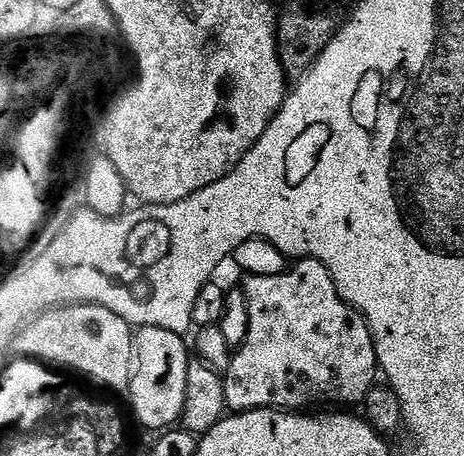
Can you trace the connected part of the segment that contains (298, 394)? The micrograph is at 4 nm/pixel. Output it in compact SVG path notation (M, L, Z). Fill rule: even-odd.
M312 258L296 261L281 276L250 276L247 283L241 286L245 300L249 304L249 332L245 340L234 351L231 367L228 368L223 380L223 395L227 401L227 410L242 412L244 410L285 410L288 412L307 412L312 408L319 408L322 402L332 402L335 408L355 408L367 399L367 393L377 382L377 363L375 360L375 345L373 336L369 332L367 322L358 310L352 310L347 301L340 296L325 264Z

